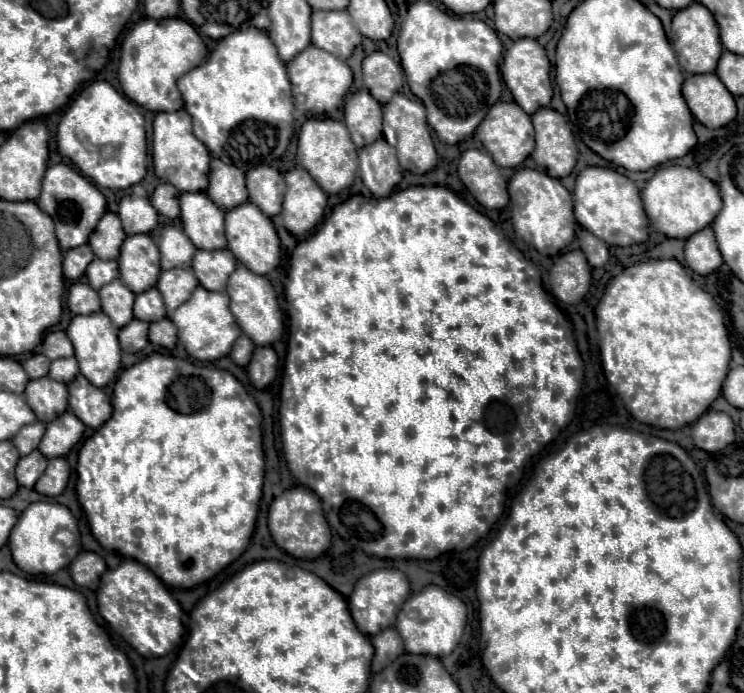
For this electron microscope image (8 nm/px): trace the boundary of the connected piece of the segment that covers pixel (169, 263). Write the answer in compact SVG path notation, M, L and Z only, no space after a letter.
M172 225L164 227L158 249L160 249L160 267L162 269L180 267L180 269L190 271L196 247L186 237L186 233L182 233L182 229L172 227Z

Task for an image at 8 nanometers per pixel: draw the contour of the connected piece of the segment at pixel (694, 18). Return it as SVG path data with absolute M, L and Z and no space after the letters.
M698 1L690 3L686 9L680 9L670 27L670 41L680 61L680 67L688 73L712 73L716 69L718 57L722 53L722 43L718 37L718 25L712 13Z

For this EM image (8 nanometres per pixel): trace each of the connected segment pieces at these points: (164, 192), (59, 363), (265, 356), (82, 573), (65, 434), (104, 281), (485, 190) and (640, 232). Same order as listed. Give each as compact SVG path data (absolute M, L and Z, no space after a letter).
M160 183L152 193L152 205L160 215L174 219L180 215L178 197L180 197L178 189L174 189L170 183Z
M74 357L56 359L56 361L50 365L50 377L52 377L54 381L70 383L76 375L78 375L78 363L76 363Z
M256 347L250 365L246 367L248 379L256 389L266 389L276 377L278 355L272 347Z
M80 551L78 557L70 563L70 575L76 585L86 589L96 589L100 575L106 571L106 563L100 555L92 551Z
M66 411L46 425L46 433L44 433L38 449L48 459L64 457L81 440L85 429L84 423L78 421L78 417L74 417L74 413Z
M94 259L90 269L86 269L86 281L98 291L102 285L108 285L112 279L118 277L118 263L116 261L102 261Z
M468 149L458 161L458 175L466 189L486 209L502 209L508 203L506 179L492 157L480 149Z
M584 167L573 191L574 215L578 223L608 245L634 245L648 239L648 217L638 187L610 167Z

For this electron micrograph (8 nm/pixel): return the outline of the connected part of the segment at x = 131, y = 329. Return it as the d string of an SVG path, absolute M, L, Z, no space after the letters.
M132 319L130 325L124 325L118 331L118 339L120 339L122 351L138 353L140 349L144 349L148 345L148 323Z

